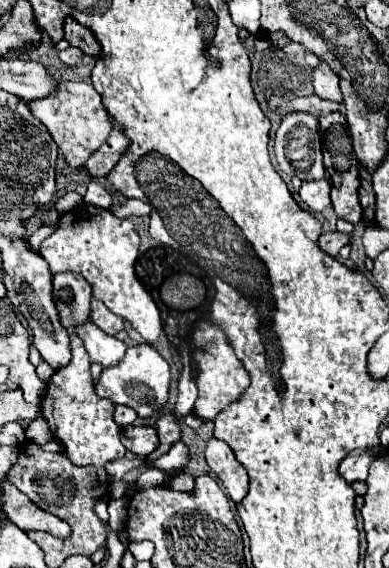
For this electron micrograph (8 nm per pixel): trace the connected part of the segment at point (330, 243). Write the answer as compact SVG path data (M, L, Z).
M328 232L328 234L322 234L322 236L320 236L318 244L320 244L320 248L322 248L324 252L328 252L330 256L336 258L338 252L340 252L340 248L346 246L348 240L350 240L348 234L342 234L342 232Z

